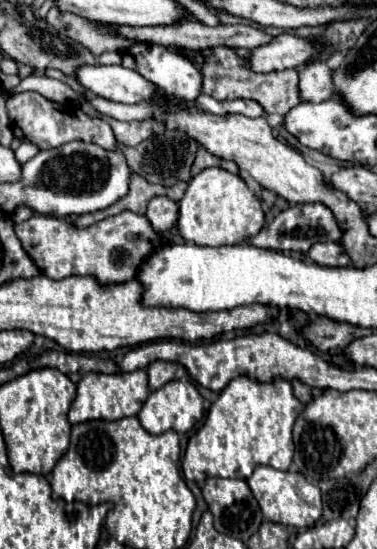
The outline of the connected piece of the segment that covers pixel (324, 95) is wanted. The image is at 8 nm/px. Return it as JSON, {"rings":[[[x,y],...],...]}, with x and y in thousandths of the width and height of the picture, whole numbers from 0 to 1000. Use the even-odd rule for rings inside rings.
{"rings":[[[830,109],[793,128],[793,175],[814,186],[857,186],[889,175],[878,128],[857,109]]]}

